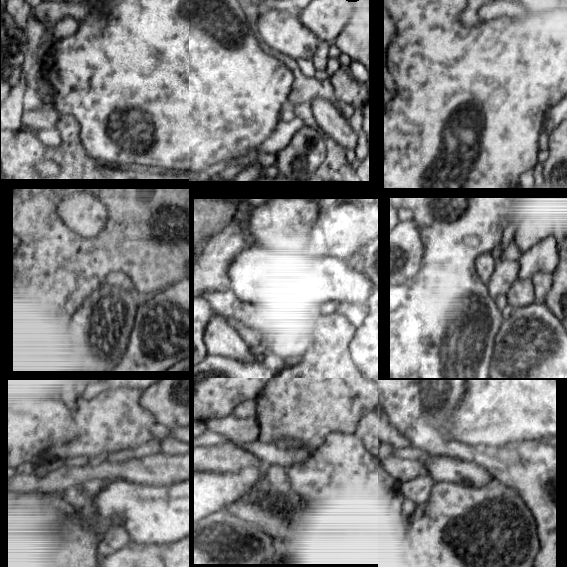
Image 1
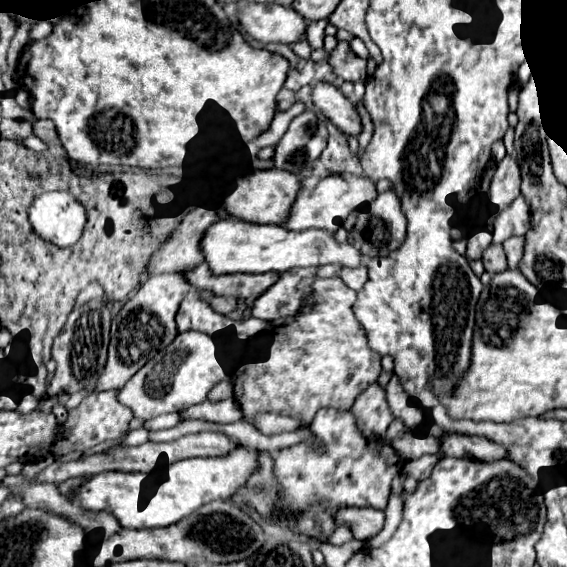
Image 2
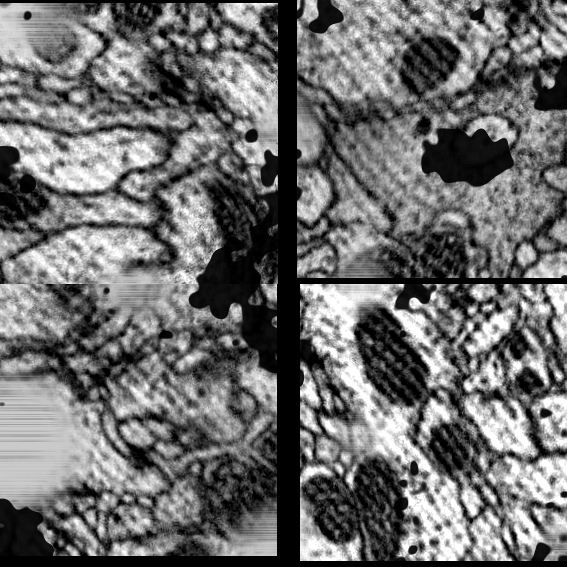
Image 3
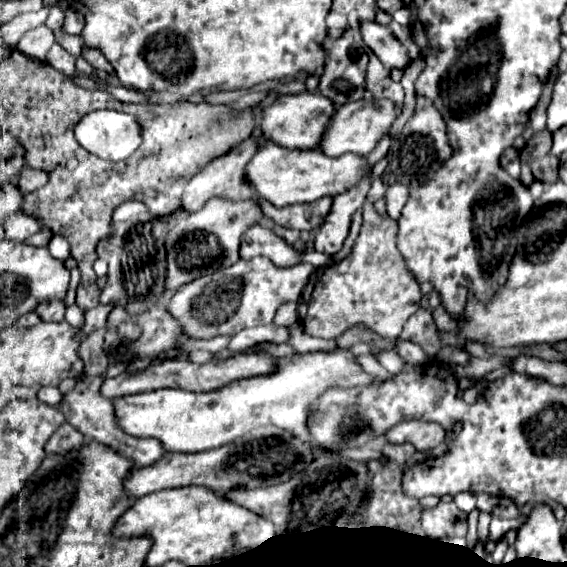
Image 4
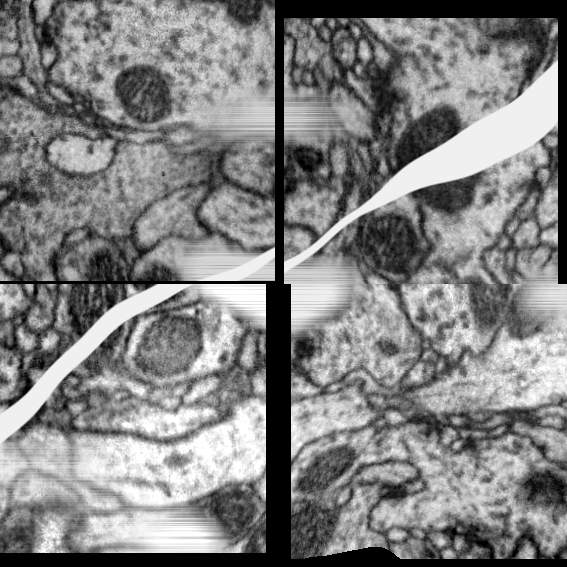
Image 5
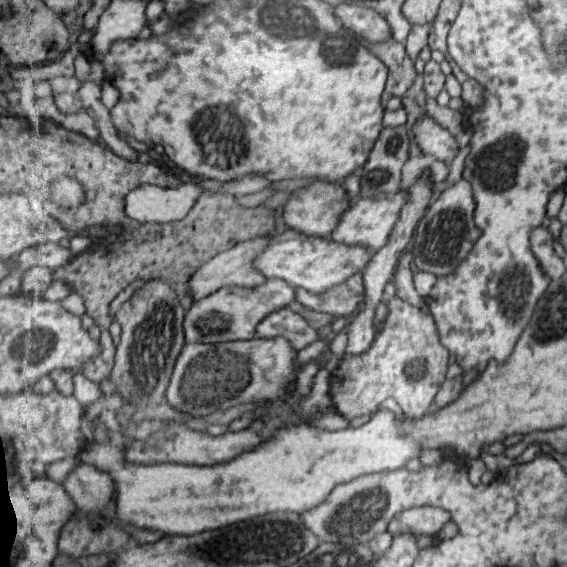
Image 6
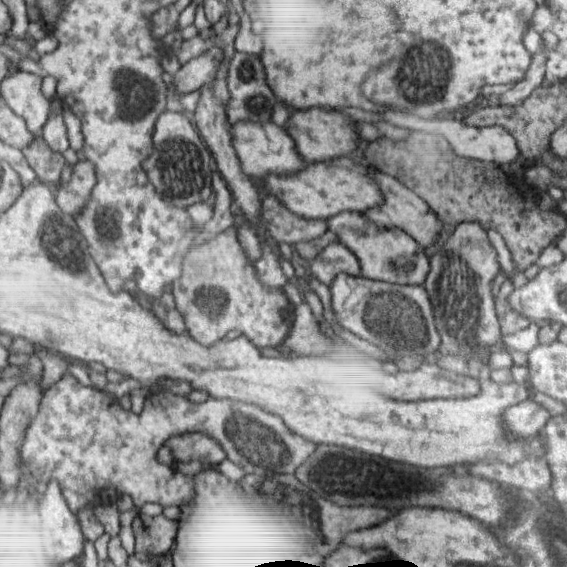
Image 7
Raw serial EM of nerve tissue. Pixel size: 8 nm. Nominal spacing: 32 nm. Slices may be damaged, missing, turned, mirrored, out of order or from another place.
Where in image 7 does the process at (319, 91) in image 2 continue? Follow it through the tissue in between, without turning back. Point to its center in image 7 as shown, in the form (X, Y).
(197, 71)

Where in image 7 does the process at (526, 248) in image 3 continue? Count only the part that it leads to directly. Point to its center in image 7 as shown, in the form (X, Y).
(551, 255)

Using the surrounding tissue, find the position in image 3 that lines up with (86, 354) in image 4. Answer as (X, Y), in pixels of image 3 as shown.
(199, 82)

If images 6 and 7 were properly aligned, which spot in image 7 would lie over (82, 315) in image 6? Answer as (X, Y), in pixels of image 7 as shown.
(537, 269)

